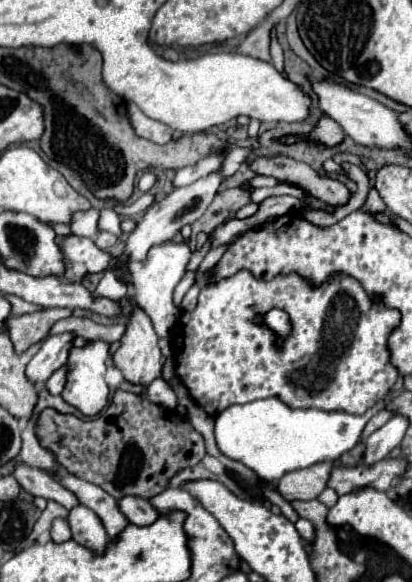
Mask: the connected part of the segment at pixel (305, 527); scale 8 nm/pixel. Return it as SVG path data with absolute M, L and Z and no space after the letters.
M299 518L297 522L295 522L295 528L297 528L297 532L307 540L307 542L313 542L313 538L315 538L315 532L313 532L313 524L309 522L309 520L305 520L305 518Z

